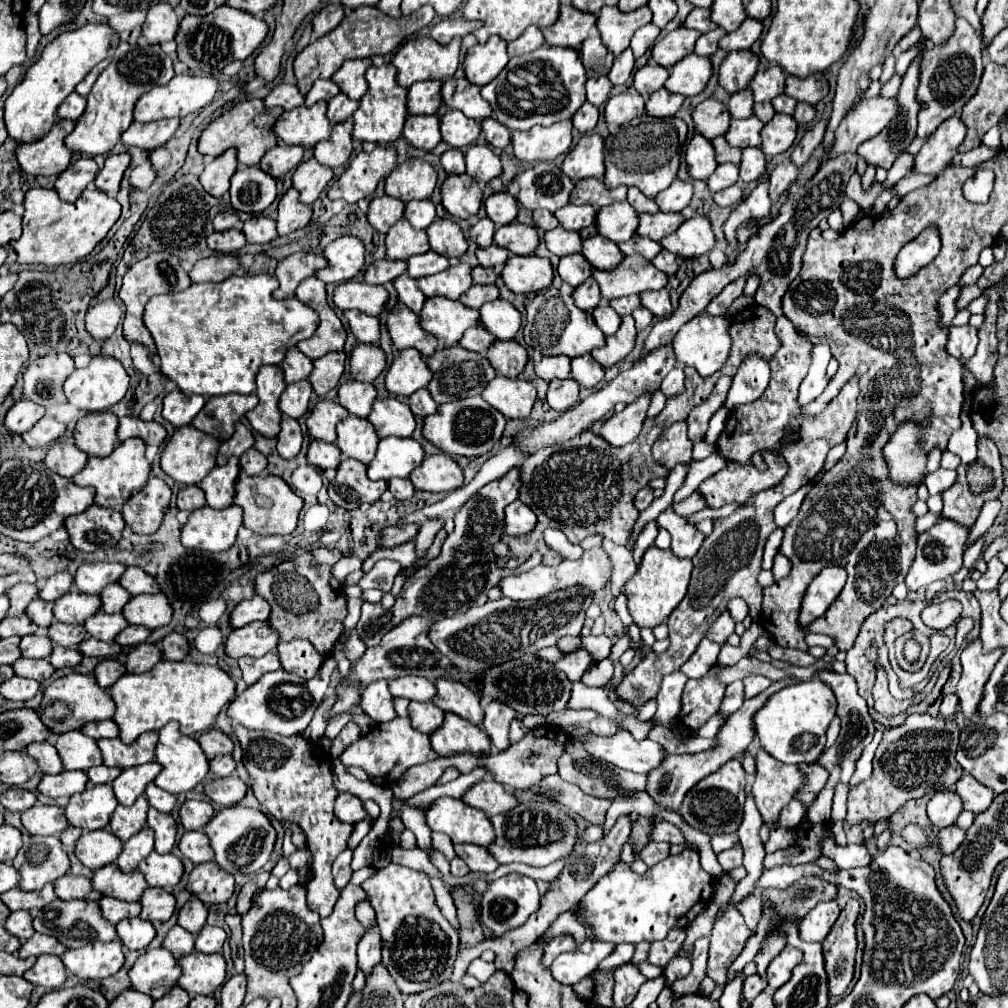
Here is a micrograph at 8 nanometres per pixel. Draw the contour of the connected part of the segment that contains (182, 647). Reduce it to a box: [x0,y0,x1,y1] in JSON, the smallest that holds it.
[162,632,188,660]

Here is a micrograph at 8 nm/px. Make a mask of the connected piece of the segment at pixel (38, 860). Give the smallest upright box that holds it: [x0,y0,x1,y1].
[14,836,70,890]

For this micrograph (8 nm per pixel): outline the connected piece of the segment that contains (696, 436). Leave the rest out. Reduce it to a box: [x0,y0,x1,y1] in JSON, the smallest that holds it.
[688,376,732,442]

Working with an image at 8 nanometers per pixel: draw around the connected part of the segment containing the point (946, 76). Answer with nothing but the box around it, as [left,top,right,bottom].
[916,20,982,138]

